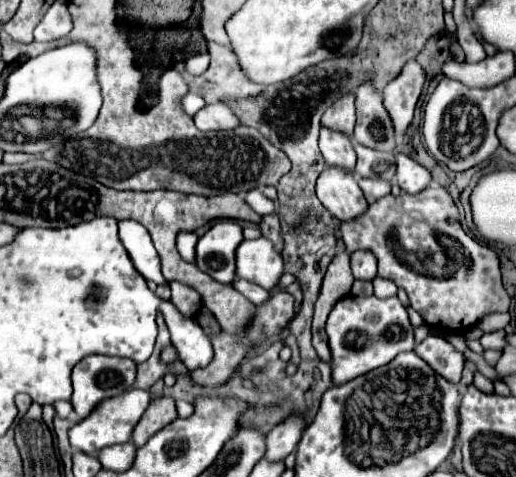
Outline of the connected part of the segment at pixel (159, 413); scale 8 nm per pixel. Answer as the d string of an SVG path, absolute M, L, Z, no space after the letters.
M161 396L155 398L151 402L151 406L147 408L147 412L143 414L143 418L139 420L135 432L133 432L133 444L139 448L143 446L153 434L157 434L159 430L163 430L163 426L171 424L177 418L177 408L175 408L175 400Z

